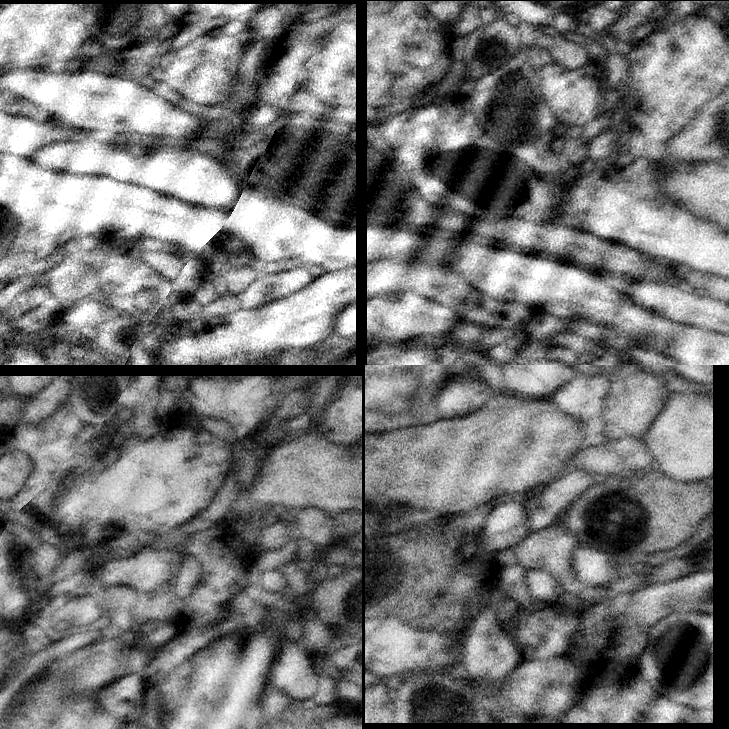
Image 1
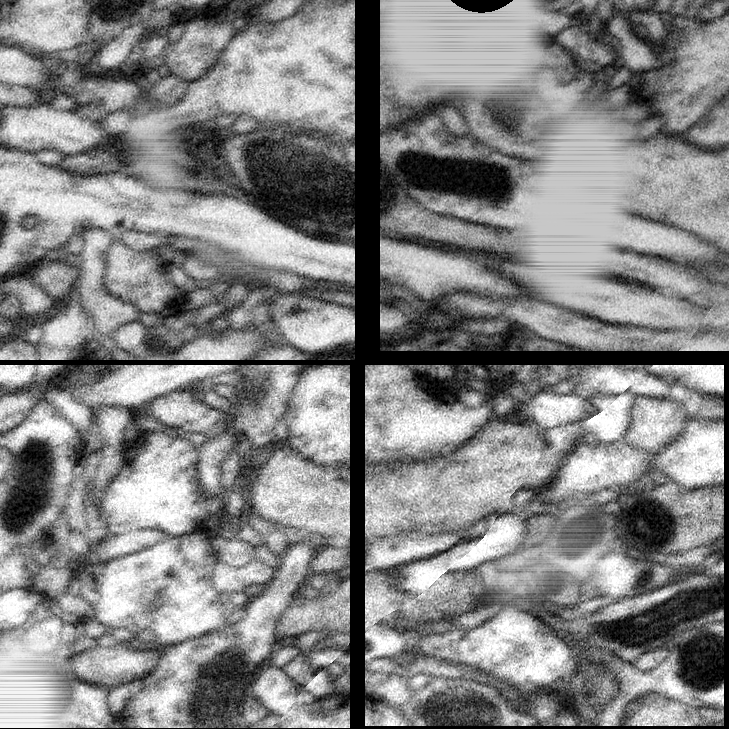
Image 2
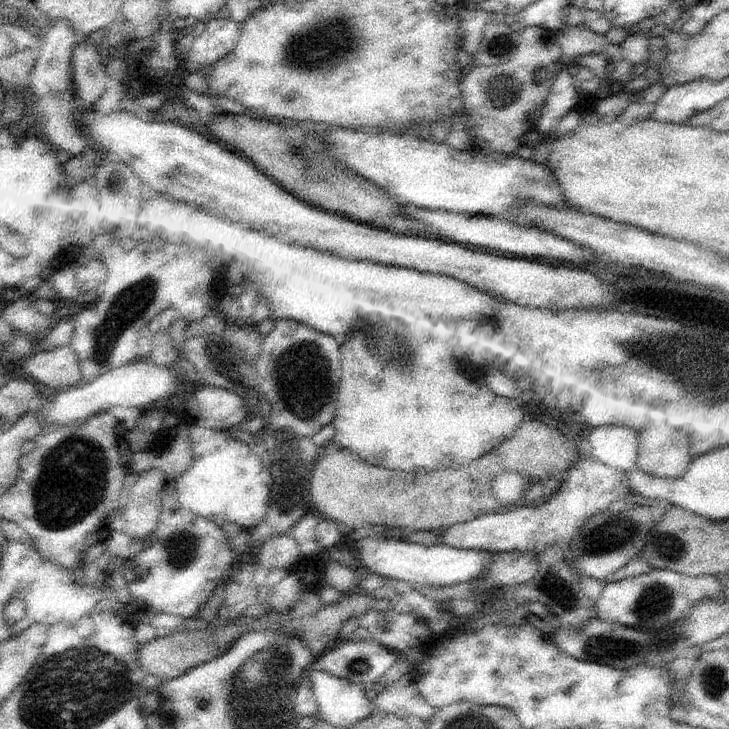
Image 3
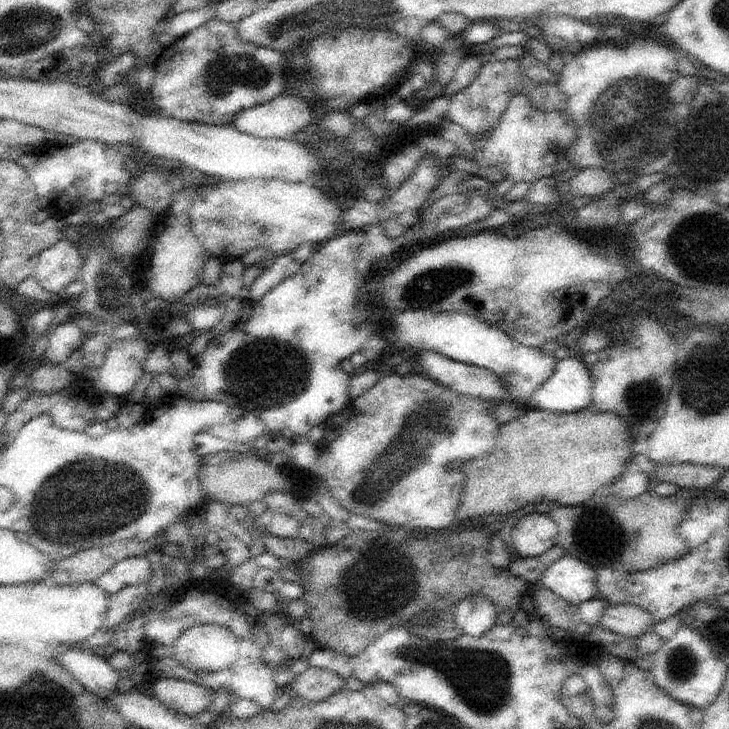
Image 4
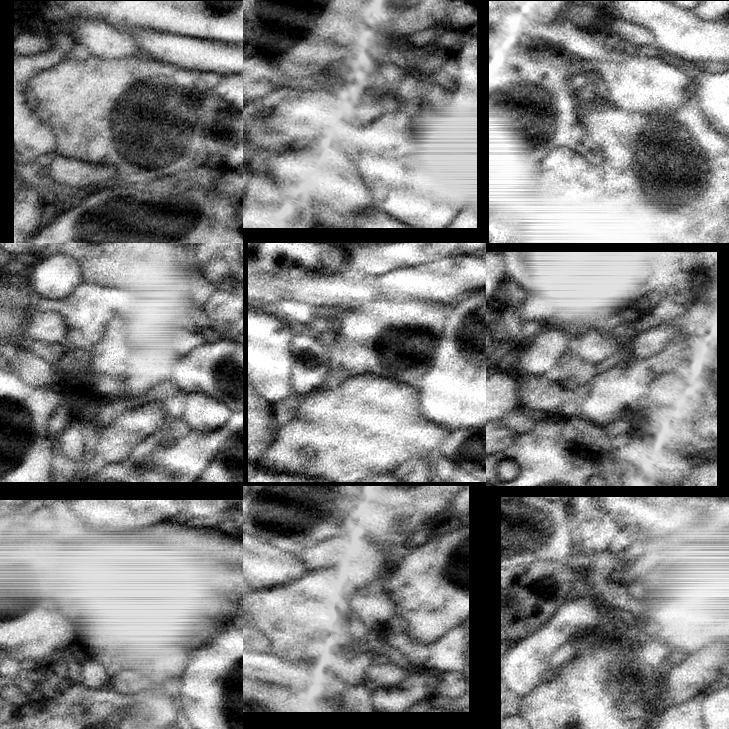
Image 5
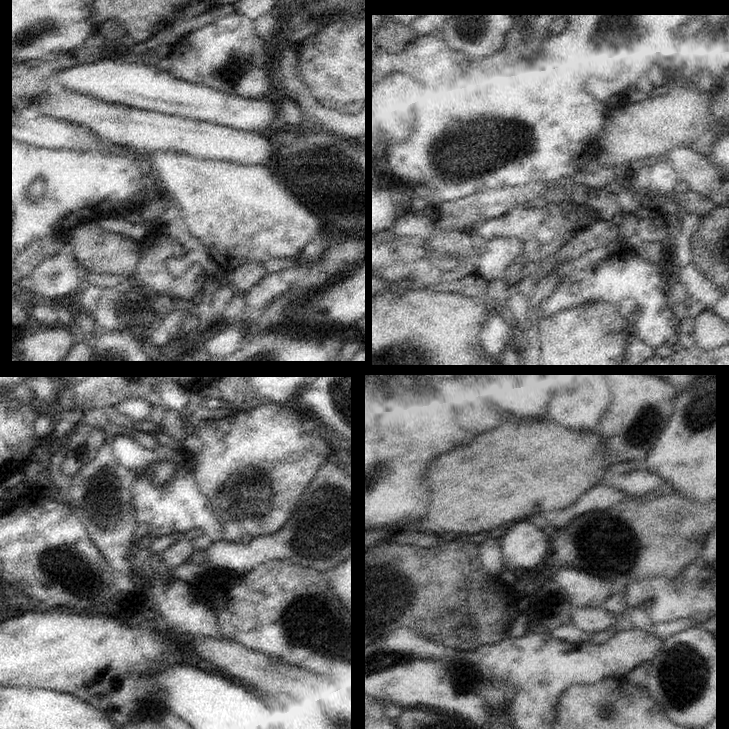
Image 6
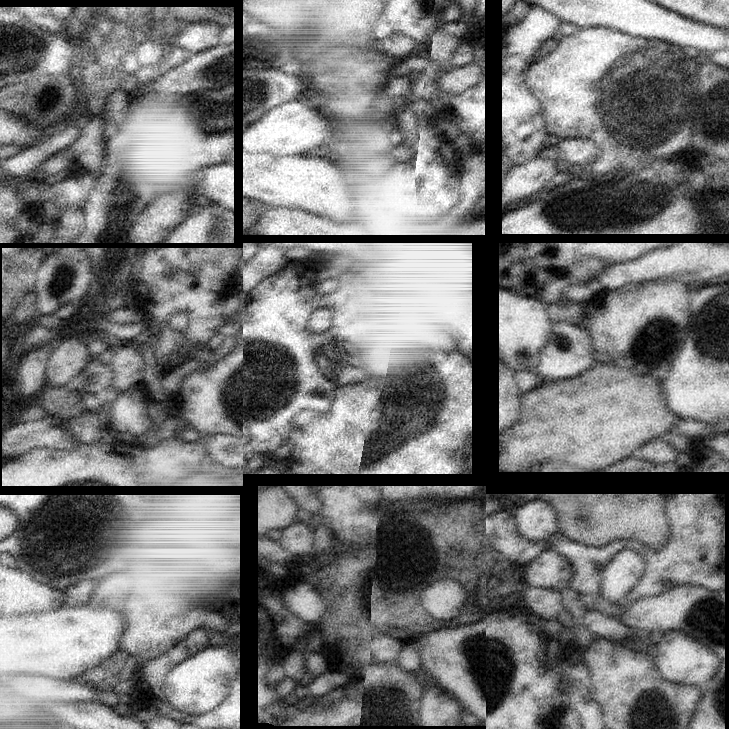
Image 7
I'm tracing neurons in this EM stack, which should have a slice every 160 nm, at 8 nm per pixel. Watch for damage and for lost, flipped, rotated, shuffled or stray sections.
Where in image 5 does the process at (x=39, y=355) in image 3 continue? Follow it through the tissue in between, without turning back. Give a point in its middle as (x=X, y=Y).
(x=540, y=354)

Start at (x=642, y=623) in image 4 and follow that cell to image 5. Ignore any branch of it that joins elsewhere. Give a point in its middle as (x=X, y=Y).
(x=233, y=374)

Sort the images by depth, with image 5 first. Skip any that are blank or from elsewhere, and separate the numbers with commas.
5, 7, 4, 6, 1, 2, 3

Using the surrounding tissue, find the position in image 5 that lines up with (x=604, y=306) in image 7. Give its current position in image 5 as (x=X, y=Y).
(x=355, y=325)

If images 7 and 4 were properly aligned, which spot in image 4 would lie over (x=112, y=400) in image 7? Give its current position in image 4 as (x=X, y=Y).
(x=113, y=376)

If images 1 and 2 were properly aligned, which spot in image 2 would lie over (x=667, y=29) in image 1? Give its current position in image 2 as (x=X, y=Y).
(x=658, y=39)

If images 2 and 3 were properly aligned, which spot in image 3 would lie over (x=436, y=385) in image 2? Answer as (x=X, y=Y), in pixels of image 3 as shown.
(x=466, y=379)

